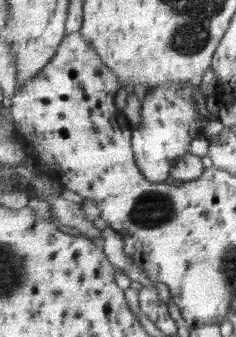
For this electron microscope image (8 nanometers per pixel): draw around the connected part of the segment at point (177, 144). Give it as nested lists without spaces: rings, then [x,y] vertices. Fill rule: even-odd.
[[[190,81],[170,82],[147,89],[143,96],[142,123],[133,131],[133,150],[136,165],[151,182],[166,181],[171,177],[176,160],[190,153],[192,141],[198,135],[198,100]],[[140,161],[172,161],[172,163],[138,163]]]

